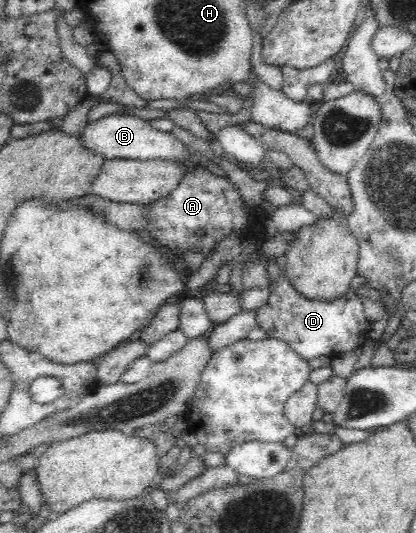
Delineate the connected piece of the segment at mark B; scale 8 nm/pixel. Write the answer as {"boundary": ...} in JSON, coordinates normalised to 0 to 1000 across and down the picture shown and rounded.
{"boundary":[[[262,214],[236,225],[219,227],[190,253],[200,276],[228,285],[250,298],[310,298],[310,300],[421,300],[438,306],[459,304],[462,287],[450,274],[425,261],[411,248],[392,248],[365,233],[325,216]]]}

